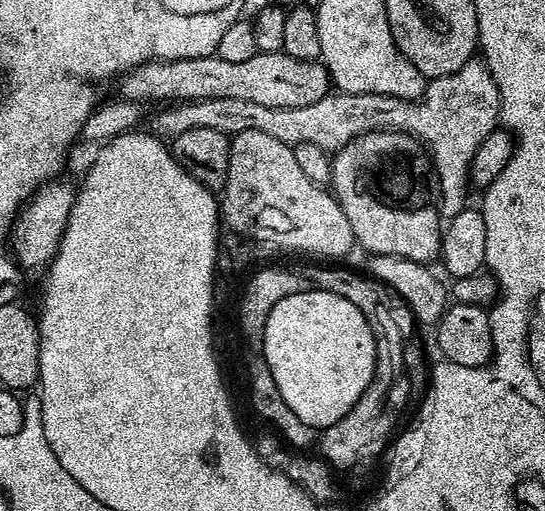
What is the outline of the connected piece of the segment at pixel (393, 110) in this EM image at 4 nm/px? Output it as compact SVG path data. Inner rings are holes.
M473 57L470 61L466 61L466 65L462 65L462 69L458 69L458 73L450 73L446 77L438 77L431 80L424 88L424 94L415 101L409 101L407 99L395 99L394 97L386 97L385 95L345 95L343 93L330 93L326 97L322 97L322 101L314 101L314 105L302 105L301 107L287 107L286 109L278 109L277 107L270 107L268 105L254 105L254 101L237 101L235 97L222 97L221 99L197 99L194 103L184 103L181 105L167 106L166 111L162 112L156 120L153 121L151 130L160 137L175 137L186 133L186 129L218 129L222 133L226 133L229 137L242 133L246 129L258 129L258 133L266 133L270 137L278 137L278 141L289 145L295 145L298 143L313 143L318 145L323 151L334 153L338 147L344 147L351 139L356 138L358 135L364 135L367 131L384 130L392 133L405 133L417 140L420 140L423 144L428 143L428 147L432 150L432 159L436 162L436 183L438 185L438 191L440 196L434 199L434 206L437 211L445 220L450 220L457 215L459 211L465 210L466 203L464 198L467 197L469 187L468 170L472 164L472 155L478 149L478 145L482 145L482 141L486 141L486 137L494 130L497 130L500 123L500 94L498 93L498 85L494 81L494 77L490 73L490 69L479 58Z

